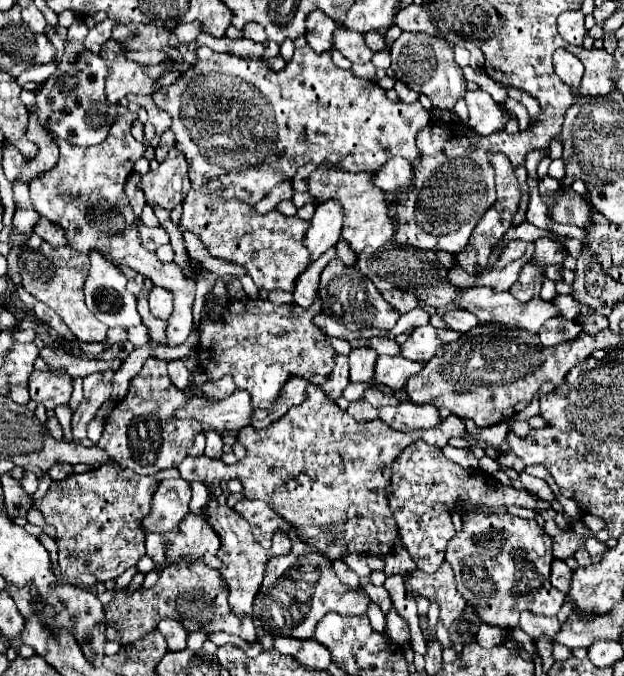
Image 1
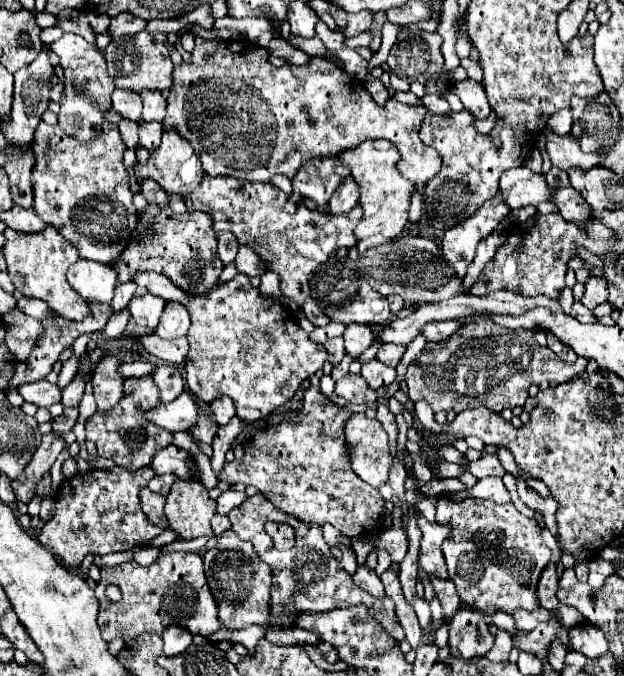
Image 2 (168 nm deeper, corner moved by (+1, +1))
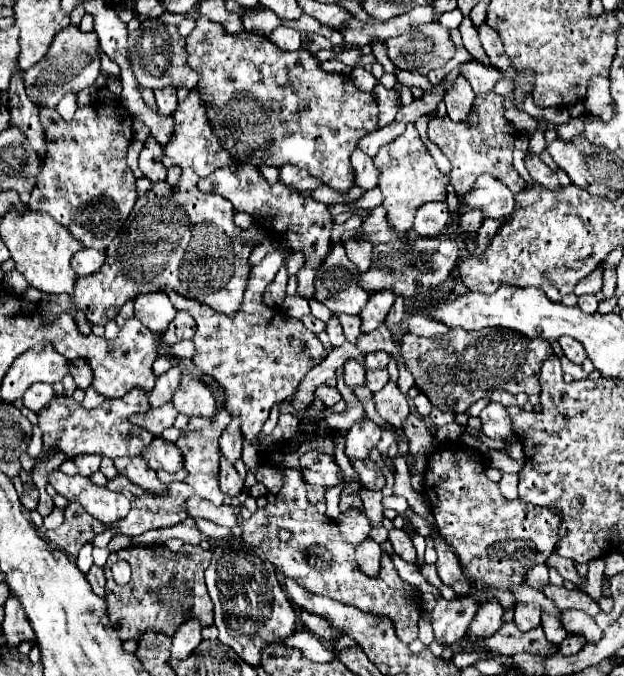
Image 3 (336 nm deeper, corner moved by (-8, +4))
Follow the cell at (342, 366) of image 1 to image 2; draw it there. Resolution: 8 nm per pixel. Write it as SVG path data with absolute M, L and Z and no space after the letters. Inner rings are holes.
M330 338L328 342L324 342L324 348L328 352L328 360L336 366L342 358L344 358L344 338Z

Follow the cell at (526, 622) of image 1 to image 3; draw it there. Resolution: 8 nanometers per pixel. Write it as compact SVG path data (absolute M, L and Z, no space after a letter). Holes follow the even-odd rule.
M517 603L513 621L521 627L521 631L530 631L541 625L541 607L533 603Z

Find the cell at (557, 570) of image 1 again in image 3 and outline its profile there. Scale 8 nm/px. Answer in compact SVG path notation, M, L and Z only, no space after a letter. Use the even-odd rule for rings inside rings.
M541 565L541 567L533 567L533 571L529 571L529 579L527 579L527 585L543 591L547 585L549 585L549 571L547 571L547 565Z

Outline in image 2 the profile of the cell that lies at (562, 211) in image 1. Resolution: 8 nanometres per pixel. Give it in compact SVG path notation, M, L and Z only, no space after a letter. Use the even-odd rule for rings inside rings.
M526 166L508 170L500 178L500 188L498 192L502 194L506 206L520 208L520 206L538 206L540 202L550 200L548 184L542 174L530 172Z

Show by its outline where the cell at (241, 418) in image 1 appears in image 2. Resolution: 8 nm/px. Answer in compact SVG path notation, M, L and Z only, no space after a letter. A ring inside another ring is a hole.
M184 390L176 400L168 404L154 406L144 414L144 418L168 432L178 432L178 430L190 430L196 424L198 416L198 404L194 398Z

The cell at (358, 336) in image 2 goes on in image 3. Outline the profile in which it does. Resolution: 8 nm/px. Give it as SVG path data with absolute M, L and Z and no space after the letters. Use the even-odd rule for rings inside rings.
M379 291L379 293L373 293L373 299L369 299L369 303L363 307L361 311L361 331L363 333L371 333L375 331L379 325L383 325L391 305L395 301L395 293L391 291Z

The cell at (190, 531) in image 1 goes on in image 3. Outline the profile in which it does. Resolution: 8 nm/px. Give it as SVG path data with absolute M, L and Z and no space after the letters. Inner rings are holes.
M219 407L217 419L213 419L213 423L209 423L207 419L189 419L187 431L183 431L183 435L177 439L177 447L183 451L185 469L189 473L185 477L185 483L191 485L199 497L209 499L215 505L221 505L223 497L225 497L219 487L219 437L229 421L231 421L231 417L225 411L225 407Z

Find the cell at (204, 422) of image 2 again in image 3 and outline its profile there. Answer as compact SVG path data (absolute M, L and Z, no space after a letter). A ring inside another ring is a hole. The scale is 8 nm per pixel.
M183 373L181 385L173 395L173 405L179 413L187 417L213 419L217 413L217 403L209 385L205 385L201 379L189 373Z

